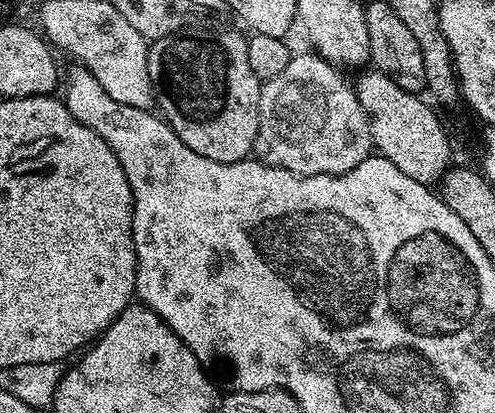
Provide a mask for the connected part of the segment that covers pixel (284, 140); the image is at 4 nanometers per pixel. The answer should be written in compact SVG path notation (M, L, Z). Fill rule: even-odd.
M314 52L296 53L279 75L260 85L257 140L253 151L258 161L300 176L317 176L344 174L372 157L371 129L367 113L357 100L352 83L346 82L339 74L342 73L336 67Z

